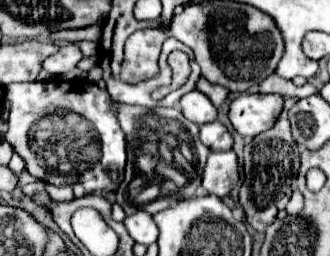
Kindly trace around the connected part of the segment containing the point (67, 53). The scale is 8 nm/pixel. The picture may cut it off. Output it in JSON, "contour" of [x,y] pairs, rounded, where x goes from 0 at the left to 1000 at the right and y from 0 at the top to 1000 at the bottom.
{"contour":[[[200,172],[188,180],[164,219],[145,219],[133,227],[127,242],[127,266],[158,289],[158,297],[182,297],[182,289],[200,289],[212,273],[230,266],[230,250],[248,234],[248,203],[230,172]]]}

